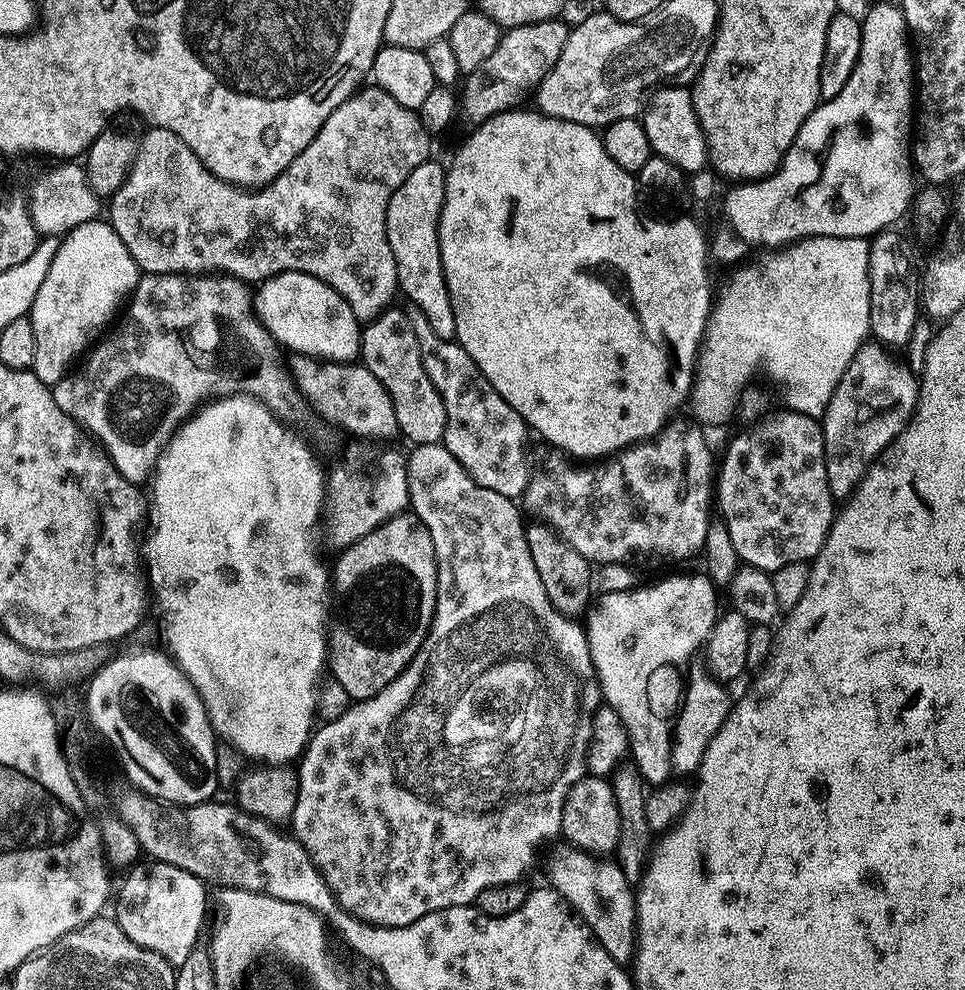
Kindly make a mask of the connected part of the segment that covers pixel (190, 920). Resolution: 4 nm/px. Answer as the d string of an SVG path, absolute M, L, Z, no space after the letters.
M151 858L145 861L145 864L142 864L143 862L132 864L127 869L128 877L121 884L119 881L118 891L114 896L114 904L116 900L114 919L122 934L130 938L130 942L158 954L167 964L179 966L182 962L186 962L186 958L190 958L192 952L197 951L196 939L204 928L204 915L207 912L209 915L210 912L210 892L208 896L207 890L204 889L207 888L205 881L199 880L197 876L178 866L170 866L166 862Z

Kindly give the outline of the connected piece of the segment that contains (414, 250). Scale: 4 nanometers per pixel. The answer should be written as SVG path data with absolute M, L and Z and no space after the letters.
M430 158L410 174L406 182L394 190L390 206L386 206L386 238L396 259L396 283L402 296L411 307L426 314L426 322L438 338L455 340L454 306L450 306L450 294L446 290L446 278L440 249L440 215L446 198L446 168L436 158Z

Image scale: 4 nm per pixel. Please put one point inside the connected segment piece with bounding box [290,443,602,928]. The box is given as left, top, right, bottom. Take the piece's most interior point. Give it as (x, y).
(446, 782)

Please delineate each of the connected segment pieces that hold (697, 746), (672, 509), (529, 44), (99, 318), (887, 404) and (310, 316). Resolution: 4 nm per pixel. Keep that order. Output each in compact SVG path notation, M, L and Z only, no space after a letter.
M693 667L691 671L687 673L686 683L684 686L684 695L680 702L680 710L676 713L676 723L672 729L672 771L679 774L680 772L684 776L699 773L700 763L702 758L706 754L706 746L710 746L710 738L714 738L714 734L718 734L718 730L726 722L728 713L732 711L734 703L733 697L728 697L728 692L723 683L717 680L712 675L711 671L705 670L704 672L700 668Z
M673 418L669 420L663 430L653 439L634 444L632 447L624 449L623 452L597 463L595 466L576 466L580 468L571 468L568 465L571 463L563 455L552 454L552 457L545 462L544 468L539 469L537 467L533 471L531 478L528 479L528 489L524 491L522 497L523 503L528 503L532 511L538 512L543 521L552 525L574 550L582 554L582 558L596 566L608 563L636 566L639 560L678 560L690 556L694 552L699 553L706 542L707 528L710 523L708 504L710 508L710 493L714 488L714 460L712 464L712 448L708 445L707 438L704 437L705 429L691 419L688 419L689 421L680 419Z
M560 18L507 29L500 37L498 50L494 50L478 70L467 73L463 81L468 116L472 122L489 120L499 112L515 109L519 105L516 103L528 91L529 95L552 69L554 62L558 62L569 31L569 25Z
M107 219L82 222L82 226L70 230L63 237L30 313L34 326L34 362L31 371L36 373L40 381L51 386L68 375L73 365L109 327L108 319L116 311L119 313L125 301L135 292L141 275L130 250L126 250L126 242L118 238Z
M865 342L858 350L858 354L854 354L854 358L850 362L850 366L846 366L846 374L842 374L842 378L838 382L838 386L834 390L834 394L830 398L830 402L826 406L822 417L822 427L824 429L824 457L826 458L826 478L830 482L830 494L833 501L844 502L851 497L852 493L862 482L862 478L868 473L868 468L874 463L885 450L892 445L894 438L898 438L898 434L904 432L904 427L912 421L912 415L916 412L916 399L920 396L920 382L917 373L912 373L904 364L898 364L893 358L893 353L889 351L885 345L879 342Z
M283 272L261 281L253 295L253 313L260 325L272 335L277 345L288 347L289 353L319 357L323 361L355 361L360 354L362 321L354 318L350 304L333 287L301 272Z

